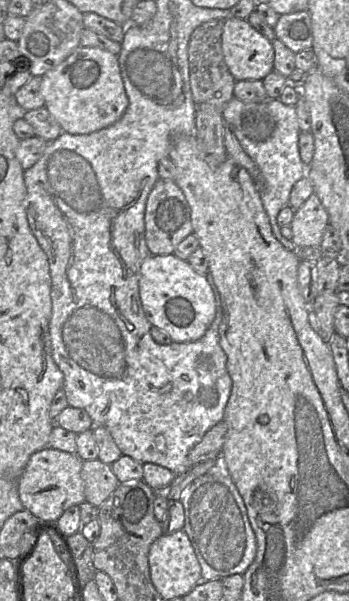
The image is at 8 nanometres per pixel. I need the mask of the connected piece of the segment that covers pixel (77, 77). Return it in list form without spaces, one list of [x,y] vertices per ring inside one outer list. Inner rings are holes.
[[[79,46],[61,64],[43,75],[40,93],[44,106],[62,128],[62,133],[71,135],[90,134],[111,126],[123,116],[129,105],[118,56],[96,47]]]

